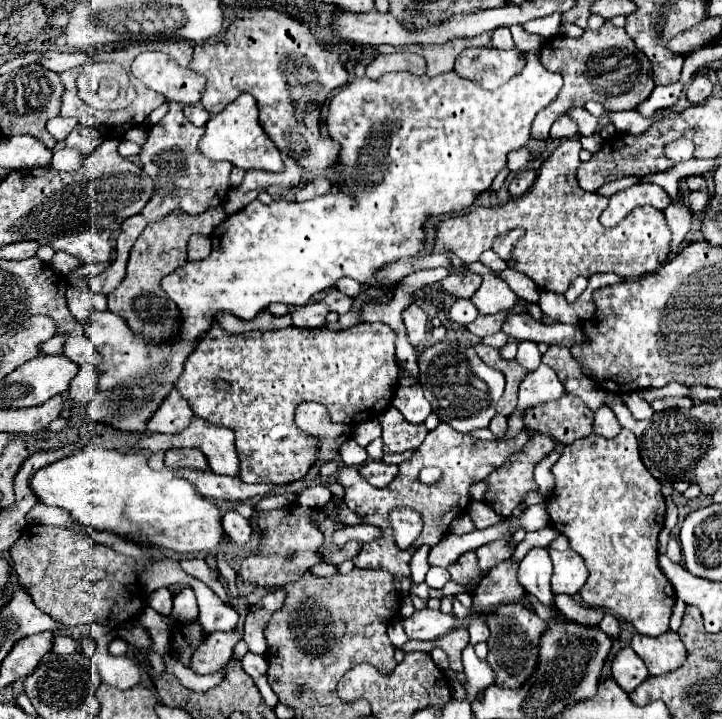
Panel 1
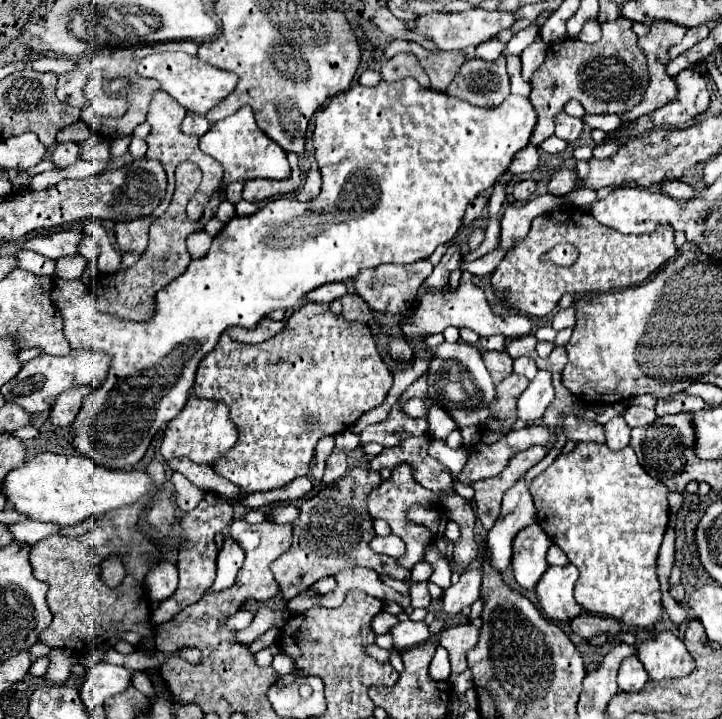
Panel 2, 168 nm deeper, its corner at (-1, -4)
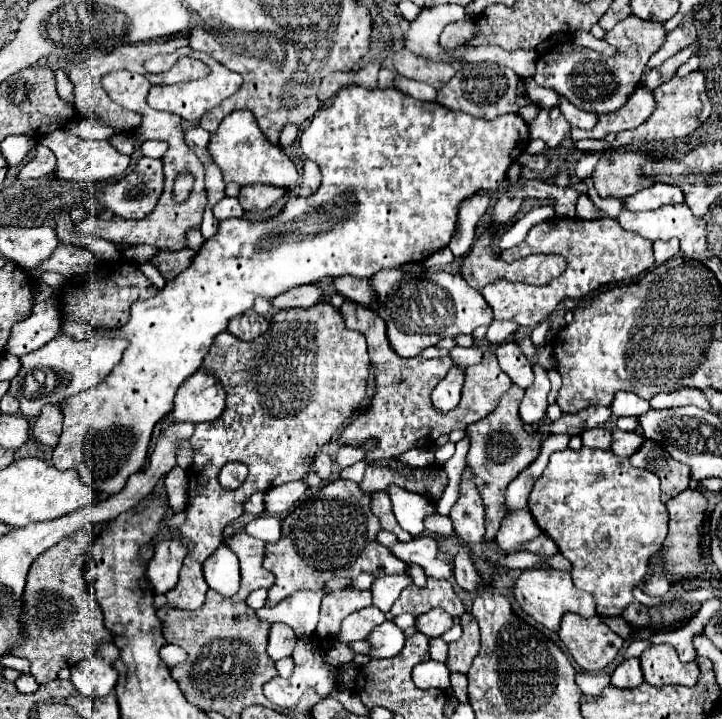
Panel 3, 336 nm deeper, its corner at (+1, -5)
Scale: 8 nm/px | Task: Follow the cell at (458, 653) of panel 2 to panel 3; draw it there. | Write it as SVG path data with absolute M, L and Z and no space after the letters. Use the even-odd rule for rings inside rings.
M463 613L461 615L461 627L463 627L463 635L459 641L449 643L449 657L447 657L447 667L449 671L459 671L459 673L467 673L473 659L479 653L479 627L477 621L471 613Z

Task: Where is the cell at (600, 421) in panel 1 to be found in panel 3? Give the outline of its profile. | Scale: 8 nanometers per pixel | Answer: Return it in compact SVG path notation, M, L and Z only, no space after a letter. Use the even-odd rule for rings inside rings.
M613 429L613 445L611 445L611 451L615 455L619 455L619 457L631 457L639 449L641 441L643 441L643 437L637 431L625 433L625 431Z

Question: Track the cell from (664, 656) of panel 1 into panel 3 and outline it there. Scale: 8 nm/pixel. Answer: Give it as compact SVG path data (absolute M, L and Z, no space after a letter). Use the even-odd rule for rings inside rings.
M651 645L645 653L641 653L639 659L641 659L645 681L653 687L697 685L697 679L699 679L697 663L679 661L673 645Z

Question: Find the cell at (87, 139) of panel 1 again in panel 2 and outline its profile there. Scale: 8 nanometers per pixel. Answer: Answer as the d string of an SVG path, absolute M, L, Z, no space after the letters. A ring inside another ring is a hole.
M63 142L63 144L57 144L53 154L51 154L51 160L65 168L65 166L71 166L79 160L79 144L77 142Z

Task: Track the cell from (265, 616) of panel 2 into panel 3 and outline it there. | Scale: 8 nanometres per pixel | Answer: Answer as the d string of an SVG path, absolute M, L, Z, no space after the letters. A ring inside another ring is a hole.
M335 479L317 493L301 501L281 523L281 539L267 543L265 569L275 575L273 587L267 591L267 607L275 607L287 595L309 589L321 591L325 581L333 577L353 579L359 573L401 575L407 565L397 559L385 545L377 541L381 523L369 511L369 495L357 483Z

